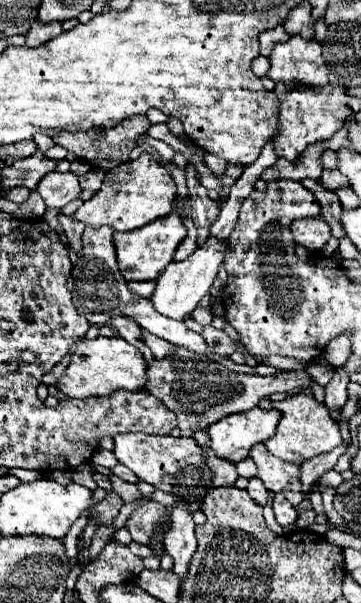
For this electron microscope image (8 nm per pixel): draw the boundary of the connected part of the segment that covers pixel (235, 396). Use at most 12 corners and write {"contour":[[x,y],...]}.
{"contour":[[183,347],[153,359],[147,391],[183,437],[273,393],[305,371],[245,375]]}

